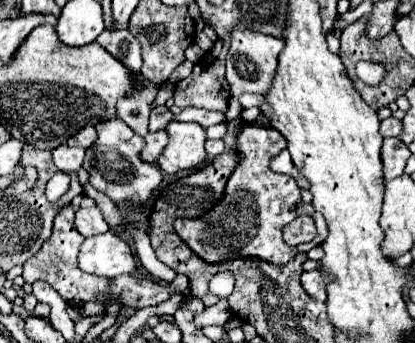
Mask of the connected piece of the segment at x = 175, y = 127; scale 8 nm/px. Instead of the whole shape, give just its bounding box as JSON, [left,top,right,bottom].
[158,121,206,175]

